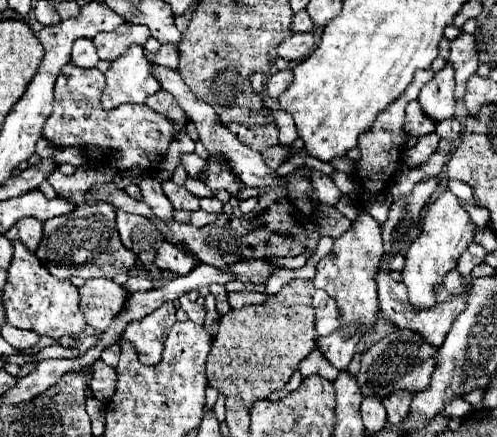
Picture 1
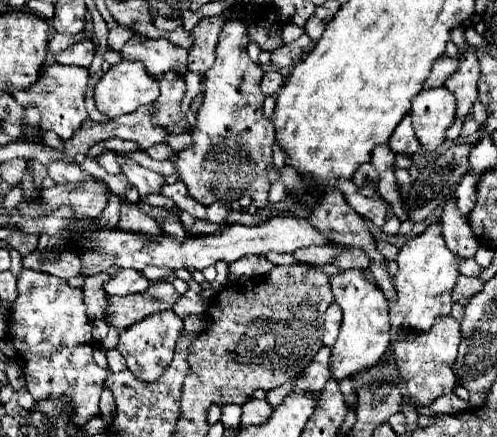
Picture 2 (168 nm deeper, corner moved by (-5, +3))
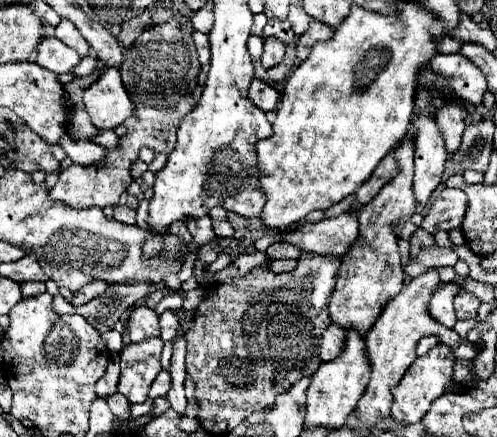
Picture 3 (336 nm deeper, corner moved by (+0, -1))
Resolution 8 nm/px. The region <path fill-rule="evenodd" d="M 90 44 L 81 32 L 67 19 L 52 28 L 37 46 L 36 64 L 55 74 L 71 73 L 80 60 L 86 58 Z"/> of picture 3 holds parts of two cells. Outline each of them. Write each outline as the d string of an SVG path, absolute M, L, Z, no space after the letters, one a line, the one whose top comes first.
M61 19L60 24L52 28L52 33L58 40L63 41L63 44L77 52L79 57L82 59L86 58L89 52L90 44L87 43L81 32L78 32L76 26L69 20Z
M53 33L45 34L37 46L36 64L55 74L71 73L81 59L77 52L63 44Z

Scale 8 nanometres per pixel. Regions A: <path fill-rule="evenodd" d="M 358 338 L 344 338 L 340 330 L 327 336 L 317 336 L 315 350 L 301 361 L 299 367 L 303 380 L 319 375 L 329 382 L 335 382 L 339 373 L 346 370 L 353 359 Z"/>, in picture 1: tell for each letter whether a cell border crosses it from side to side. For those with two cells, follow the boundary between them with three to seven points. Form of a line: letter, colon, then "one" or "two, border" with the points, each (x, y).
A: two, border (315, 348), (327, 360), (339, 372)

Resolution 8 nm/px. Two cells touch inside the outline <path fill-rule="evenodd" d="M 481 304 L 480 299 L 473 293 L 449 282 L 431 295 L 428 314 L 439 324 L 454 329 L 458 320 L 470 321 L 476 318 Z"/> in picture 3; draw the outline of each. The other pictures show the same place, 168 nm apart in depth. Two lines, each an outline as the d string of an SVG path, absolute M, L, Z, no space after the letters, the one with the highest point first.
M454 282L445 283L445 286L431 295L428 304L428 314L436 322L449 329L454 329L455 323L458 322L455 309L452 308L451 303L459 289L460 287Z
M459 289L459 292L455 293L451 306L455 309L458 320L470 321L478 316L481 304L480 299L473 293Z

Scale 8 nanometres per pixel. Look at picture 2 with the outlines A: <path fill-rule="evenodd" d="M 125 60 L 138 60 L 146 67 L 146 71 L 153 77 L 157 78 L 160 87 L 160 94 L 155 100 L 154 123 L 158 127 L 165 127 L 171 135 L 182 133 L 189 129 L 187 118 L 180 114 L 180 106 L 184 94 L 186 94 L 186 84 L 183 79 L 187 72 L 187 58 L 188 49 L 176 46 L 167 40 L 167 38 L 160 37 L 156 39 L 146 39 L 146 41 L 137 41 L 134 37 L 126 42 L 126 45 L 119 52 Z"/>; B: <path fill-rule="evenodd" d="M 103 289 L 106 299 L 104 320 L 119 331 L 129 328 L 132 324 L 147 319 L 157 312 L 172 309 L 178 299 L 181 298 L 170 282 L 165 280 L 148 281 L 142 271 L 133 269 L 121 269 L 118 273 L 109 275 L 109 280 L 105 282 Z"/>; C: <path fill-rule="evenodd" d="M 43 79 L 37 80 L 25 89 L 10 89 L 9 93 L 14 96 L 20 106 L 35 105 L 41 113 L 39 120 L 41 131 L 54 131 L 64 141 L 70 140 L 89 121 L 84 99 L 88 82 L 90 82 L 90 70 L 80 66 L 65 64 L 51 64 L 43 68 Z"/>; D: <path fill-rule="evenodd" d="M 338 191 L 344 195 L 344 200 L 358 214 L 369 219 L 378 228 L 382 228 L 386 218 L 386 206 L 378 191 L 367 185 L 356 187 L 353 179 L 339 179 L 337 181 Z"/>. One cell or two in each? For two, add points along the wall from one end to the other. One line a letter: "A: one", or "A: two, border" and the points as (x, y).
A: two, border (156, 77), (166, 71), (176, 72), (182, 77)
B: two, border (151, 282), (142, 292), (126, 293), (124, 295), (105, 293)
C: one
D: one

